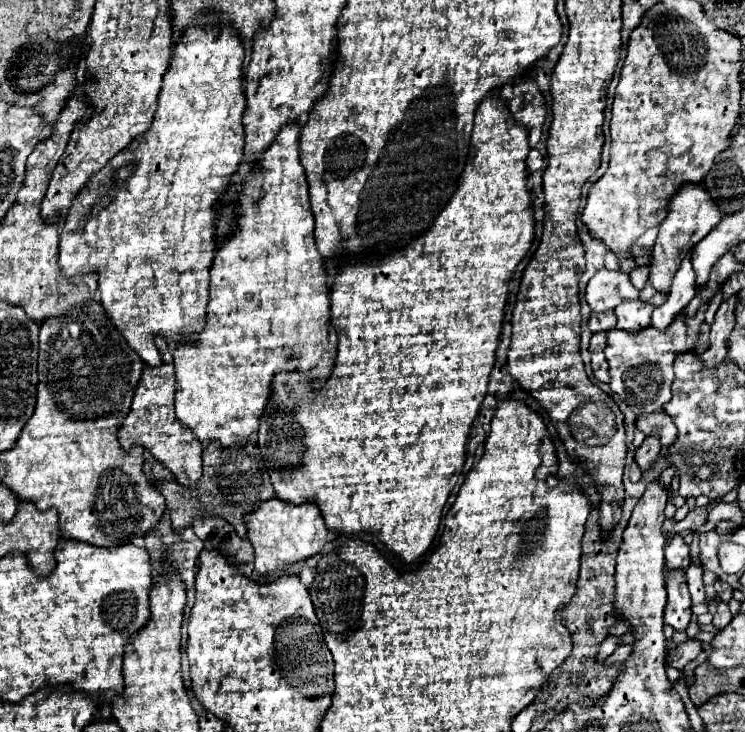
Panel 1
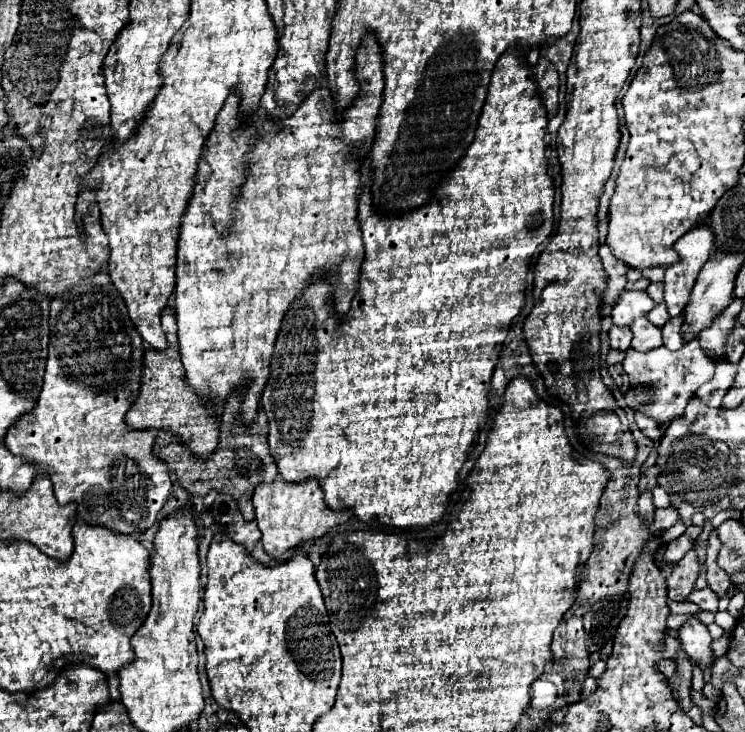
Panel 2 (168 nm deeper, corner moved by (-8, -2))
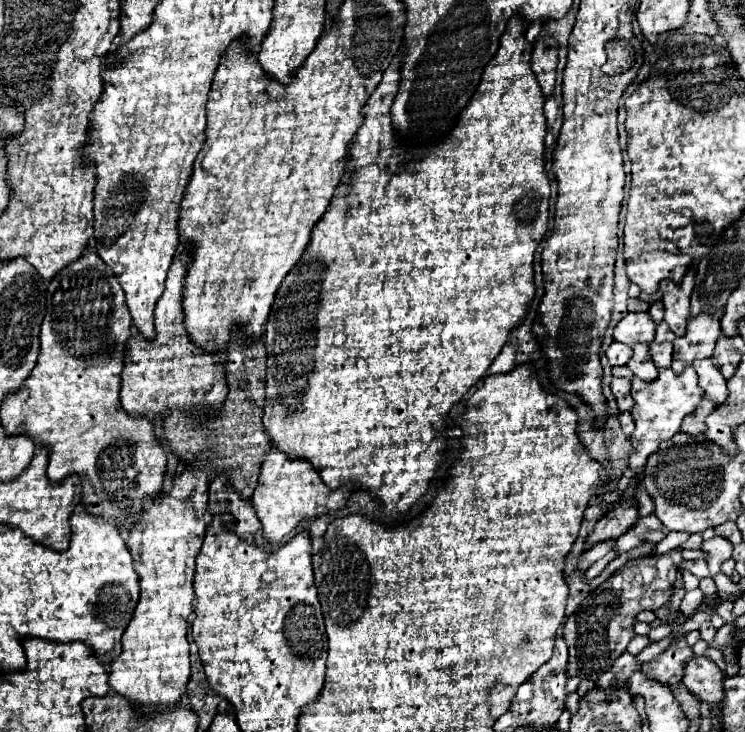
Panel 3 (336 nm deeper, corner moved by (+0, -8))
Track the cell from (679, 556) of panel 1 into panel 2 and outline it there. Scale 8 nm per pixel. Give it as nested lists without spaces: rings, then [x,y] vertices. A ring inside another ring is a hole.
[[[703,588],[703,590],[691,590],[687,600],[695,602],[701,606],[701,610],[711,610],[717,612],[717,594],[711,588]]]

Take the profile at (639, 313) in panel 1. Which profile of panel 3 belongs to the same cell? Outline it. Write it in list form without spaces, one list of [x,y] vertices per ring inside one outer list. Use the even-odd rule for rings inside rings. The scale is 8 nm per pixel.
[[[637,344],[637,348],[633,348],[633,358],[629,360],[627,366],[643,382],[653,382],[659,376],[659,370],[649,360],[649,346],[647,344]]]

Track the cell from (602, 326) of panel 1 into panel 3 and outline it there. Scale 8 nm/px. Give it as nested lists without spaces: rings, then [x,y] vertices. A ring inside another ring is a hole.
[[[613,342],[607,350],[607,360],[611,362],[611,366],[625,366],[631,356],[633,356],[633,350],[621,342]]]

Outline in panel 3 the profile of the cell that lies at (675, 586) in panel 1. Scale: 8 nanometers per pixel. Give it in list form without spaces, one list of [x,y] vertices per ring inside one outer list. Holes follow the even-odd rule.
[[[705,656],[689,660],[685,666],[685,686],[687,690],[701,702],[707,702],[711,706],[721,706],[725,698],[723,690],[723,670],[719,670],[713,662],[709,662]]]

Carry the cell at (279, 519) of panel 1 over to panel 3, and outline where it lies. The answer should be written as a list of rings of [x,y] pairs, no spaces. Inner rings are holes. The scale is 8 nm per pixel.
[[[271,448],[269,454],[265,456],[261,478],[251,500],[263,524],[265,538],[269,540],[269,544],[279,544],[287,534],[291,534],[291,530],[295,530],[295,526],[301,520],[319,518],[343,508],[343,500],[347,500],[347,496],[351,494],[351,488],[353,486],[347,484],[341,488],[341,492],[331,490],[329,486],[325,486],[319,472],[305,458],[289,456],[277,448]]]

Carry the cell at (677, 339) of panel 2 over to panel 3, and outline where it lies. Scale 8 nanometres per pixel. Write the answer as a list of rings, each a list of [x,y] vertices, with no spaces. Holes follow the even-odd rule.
[[[653,342],[649,352],[651,352],[651,360],[657,368],[671,368],[671,354],[673,354],[671,342],[663,342],[663,344]]]

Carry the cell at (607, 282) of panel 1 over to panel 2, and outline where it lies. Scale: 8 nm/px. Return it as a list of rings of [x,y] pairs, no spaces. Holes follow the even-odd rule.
[[[623,290],[615,300],[615,304],[611,306],[611,320],[617,326],[629,326],[633,318],[645,316],[653,306],[655,302],[647,296],[647,292]]]

